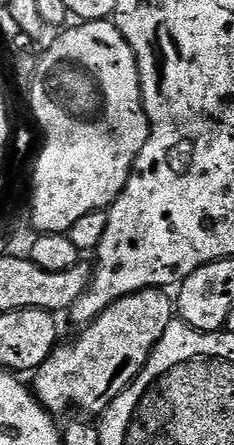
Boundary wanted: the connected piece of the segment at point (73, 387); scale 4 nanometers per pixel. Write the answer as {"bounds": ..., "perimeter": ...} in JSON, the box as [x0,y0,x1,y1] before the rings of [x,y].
{"bounds":[33,288,173,414],"perimeter":[[[146,288],[123,296],[109,305],[76,340],[60,343],[33,373],[33,391],[39,403],[52,414],[67,412],[76,404],[80,413],[106,412],[108,406],[128,388],[145,366],[161,334],[173,319],[173,300],[166,291]]]}

